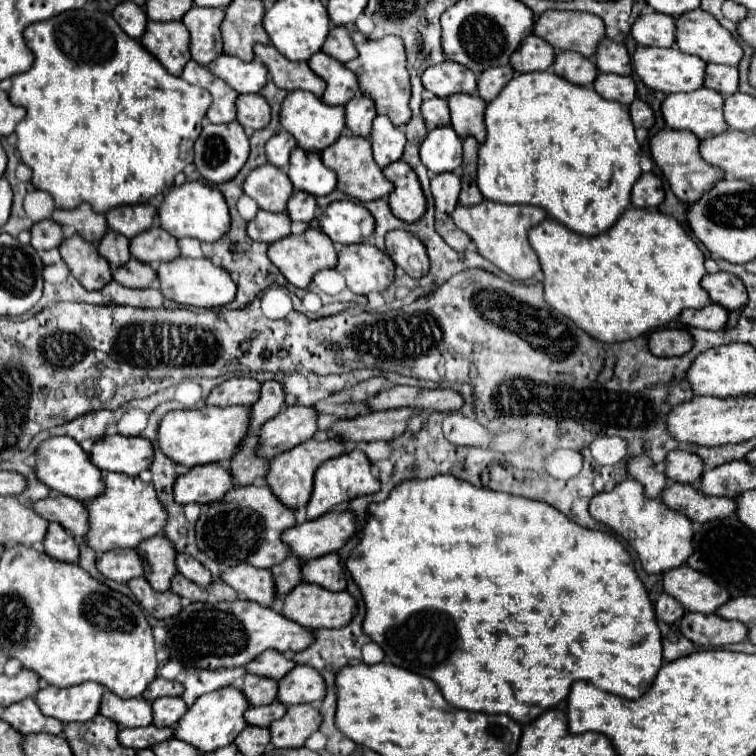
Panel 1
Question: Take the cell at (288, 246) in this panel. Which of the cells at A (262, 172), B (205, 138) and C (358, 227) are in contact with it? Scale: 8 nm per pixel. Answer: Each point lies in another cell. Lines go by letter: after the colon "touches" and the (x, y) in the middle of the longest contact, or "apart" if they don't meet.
A: apart
B: apart
C: touches (328, 237)

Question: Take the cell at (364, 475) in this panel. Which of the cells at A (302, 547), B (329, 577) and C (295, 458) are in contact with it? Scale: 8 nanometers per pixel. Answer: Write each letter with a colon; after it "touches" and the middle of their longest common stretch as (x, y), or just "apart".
A: touches (317, 517)
B: apart
C: touches (317, 469)

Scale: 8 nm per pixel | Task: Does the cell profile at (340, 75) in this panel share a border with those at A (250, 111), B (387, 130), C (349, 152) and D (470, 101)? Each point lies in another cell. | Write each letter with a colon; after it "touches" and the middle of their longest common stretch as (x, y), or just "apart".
A: apart
B: apart
C: apart
D: apart

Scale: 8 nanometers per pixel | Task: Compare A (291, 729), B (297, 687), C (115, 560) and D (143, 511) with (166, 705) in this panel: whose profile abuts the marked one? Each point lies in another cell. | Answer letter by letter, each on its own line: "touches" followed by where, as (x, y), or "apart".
A: apart
B: apart
C: apart
D: apart

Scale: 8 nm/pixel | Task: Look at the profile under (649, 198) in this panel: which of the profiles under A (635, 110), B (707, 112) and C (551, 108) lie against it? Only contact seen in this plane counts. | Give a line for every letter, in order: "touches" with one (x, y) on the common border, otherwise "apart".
A: apart
B: apart
C: touches (632, 187)

